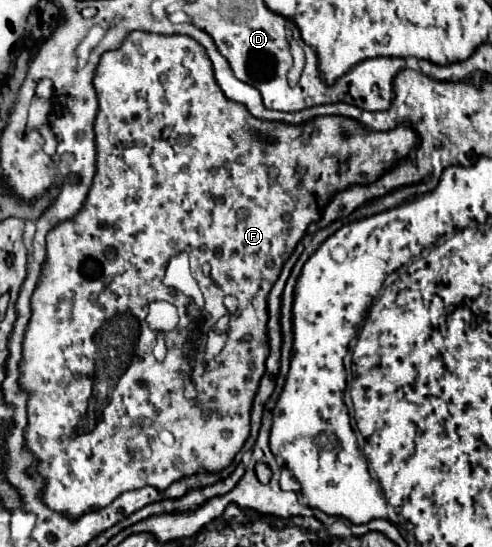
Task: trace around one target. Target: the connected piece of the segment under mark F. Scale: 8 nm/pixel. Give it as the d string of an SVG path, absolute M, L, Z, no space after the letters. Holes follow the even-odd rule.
M131 32L125 44L121 46L121 50L103 54L97 66L93 84L99 96L99 114L95 120L97 174L93 178L93 186L87 196L87 202L83 210L77 214L77 218L55 226L47 236L47 262L43 264L41 282L37 290L33 292L33 318L25 334L25 354L21 362L21 386L31 394L29 404L27 404L29 424L25 430L25 438L27 438L29 450L35 456L39 456L39 474L47 482L43 500L51 510L65 512L65 514L69 512L71 518L85 514L85 510L107 506L109 502L113 502L113 498L117 498L119 494L127 490L137 490L147 484L157 486L157 490L165 490L169 484L173 484L177 478L183 478L185 474L195 474L197 470L223 470L231 464L231 460L235 458L235 454L241 450L241 446L245 444L249 436L251 404L253 404L259 380L265 374L265 358L269 354L269 340L265 334L265 326L269 318L267 316L267 294L273 288L273 282L277 282L281 268L285 264L285 258L289 258L289 254L295 250L307 226L321 218L323 192L329 198L337 190L343 190L351 184L369 184L377 180L397 160L407 158L409 152L413 152L419 144L417 134L407 124L401 124L395 130L387 130L387 132L371 132L371 130L365 130L355 120L347 120L341 116L319 116L299 126L259 120L251 116L243 104L237 104L225 98L223 90L215 82L213 64L209 62L205 48L197 40L189 36L179 36L179 34L161 36L161 34L149 34L149 32ZM181 250L189 254L191 264L193 264L193 274L199 286L217 286L219 292L233 294L239 302L237 312L231 314L229 340L223 348L223 372L227 374L223 374L223 380L217 382L215 392L211 392L211 396L207 394L207 404L201 404L197 400L187 400L183 396L181 356L169 354L165 362L157 362L153 358L155 332L145 322L149 304L155 300L165 300L171 304L187 304L187 300L175 300L175 290L167 288L161 282L169 258ZM203 264L211 266L209 276L203 274L201 270ZM127 312L131 312L139 320L139 326L123 326L127 324L123 320ZM119 364L129 364L121 376L119 376Z

